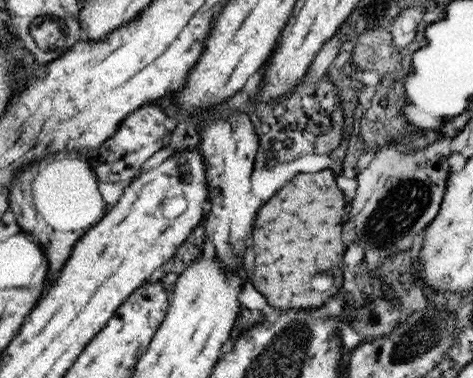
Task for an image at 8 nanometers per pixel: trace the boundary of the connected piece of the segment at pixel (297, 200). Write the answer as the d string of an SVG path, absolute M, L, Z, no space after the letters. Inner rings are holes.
M331 170L297 174L269 202L265 202L257 212L257 218L263 220L255 220L253 224L255 268L248 278L251 276L253 286L261 294L269 296L269 306L283 311L313 308L323 306L333 294L337 294L345 250L341 238L345 214L345 194L337 188ZM315 278L319 284L315 284Z

